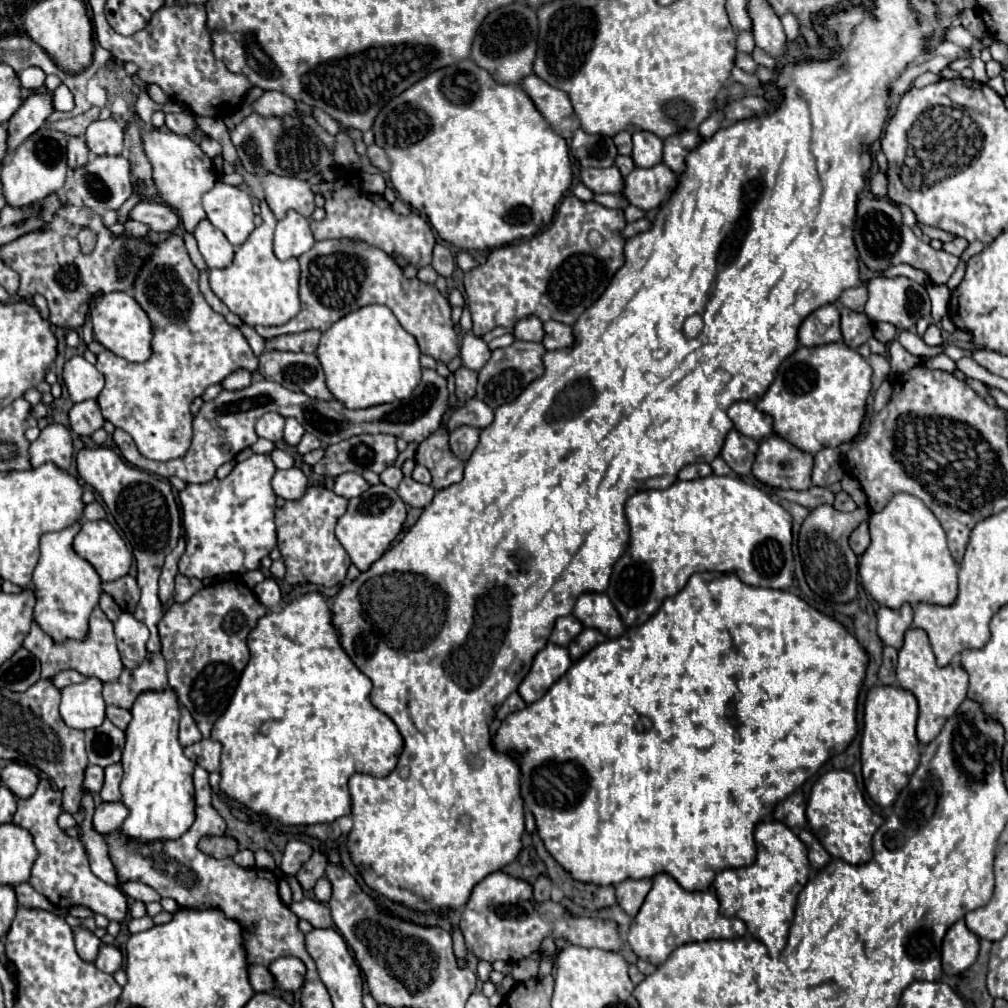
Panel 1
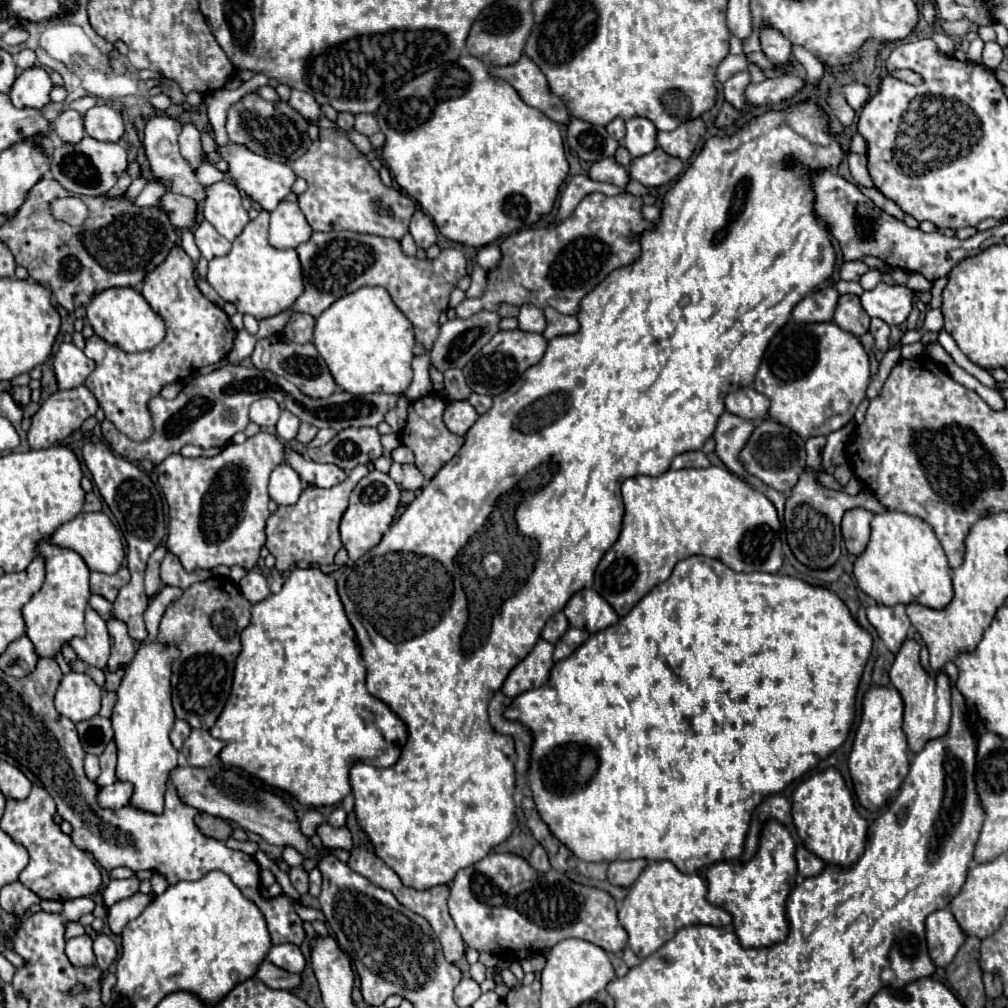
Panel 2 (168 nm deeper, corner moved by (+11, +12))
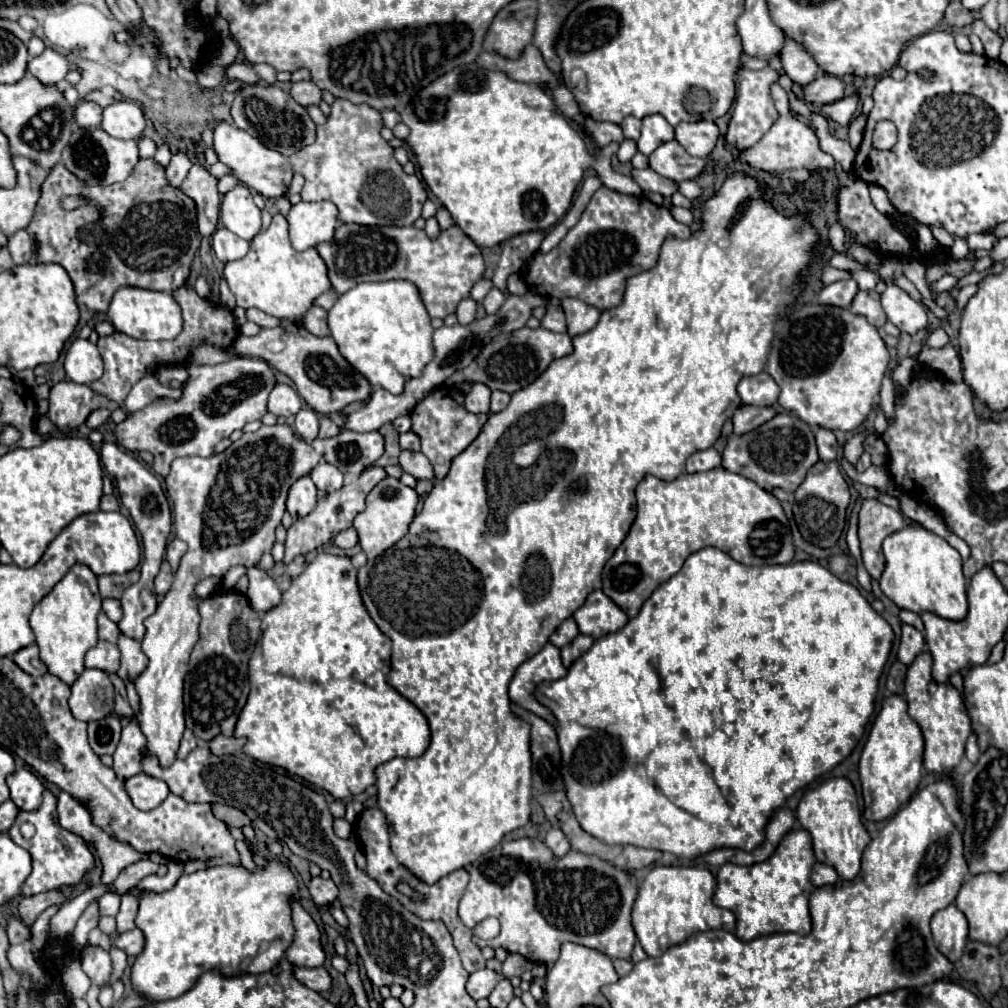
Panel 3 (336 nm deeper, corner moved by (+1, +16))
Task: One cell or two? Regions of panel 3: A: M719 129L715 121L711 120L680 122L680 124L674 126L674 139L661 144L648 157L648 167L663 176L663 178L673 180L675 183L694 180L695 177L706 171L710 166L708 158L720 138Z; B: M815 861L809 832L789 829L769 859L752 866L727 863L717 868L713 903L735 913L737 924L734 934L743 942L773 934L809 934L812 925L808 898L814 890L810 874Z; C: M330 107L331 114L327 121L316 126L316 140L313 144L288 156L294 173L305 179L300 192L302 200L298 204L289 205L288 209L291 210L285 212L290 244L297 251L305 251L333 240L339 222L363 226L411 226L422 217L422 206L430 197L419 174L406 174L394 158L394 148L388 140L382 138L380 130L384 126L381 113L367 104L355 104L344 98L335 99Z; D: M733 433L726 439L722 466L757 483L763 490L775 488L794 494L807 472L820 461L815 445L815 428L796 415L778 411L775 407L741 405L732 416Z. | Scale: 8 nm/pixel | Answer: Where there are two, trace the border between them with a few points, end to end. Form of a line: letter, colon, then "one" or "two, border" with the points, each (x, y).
A: two, border (673, 139), (691, 155), (707, 158)
B: one
C: two, border (302, 199), (326, 199), (330, 201), (336, 207), (336, 218), (339, 221)
D: two, border (778, 411), (757, 427), (741, 435), (732, 433)

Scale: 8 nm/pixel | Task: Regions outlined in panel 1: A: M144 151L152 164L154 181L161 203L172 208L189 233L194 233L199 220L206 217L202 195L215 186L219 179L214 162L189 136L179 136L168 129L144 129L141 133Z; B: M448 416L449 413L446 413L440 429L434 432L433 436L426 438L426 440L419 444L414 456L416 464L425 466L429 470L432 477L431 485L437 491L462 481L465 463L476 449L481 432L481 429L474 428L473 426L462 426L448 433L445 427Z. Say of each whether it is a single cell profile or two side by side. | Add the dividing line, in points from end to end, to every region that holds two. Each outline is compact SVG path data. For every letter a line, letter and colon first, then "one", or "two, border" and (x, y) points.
A: one
B: two, border (449, 433), (448, 447), (464, 463)

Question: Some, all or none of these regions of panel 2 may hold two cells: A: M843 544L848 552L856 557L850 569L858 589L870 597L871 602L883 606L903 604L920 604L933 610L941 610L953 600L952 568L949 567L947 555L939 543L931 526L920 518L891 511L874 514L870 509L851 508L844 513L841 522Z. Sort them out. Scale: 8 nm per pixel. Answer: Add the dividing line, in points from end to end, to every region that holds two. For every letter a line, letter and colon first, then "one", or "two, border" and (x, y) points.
A: two, border (874, 514), (870, 522), (868, 542), (862, 552), (855, 556)

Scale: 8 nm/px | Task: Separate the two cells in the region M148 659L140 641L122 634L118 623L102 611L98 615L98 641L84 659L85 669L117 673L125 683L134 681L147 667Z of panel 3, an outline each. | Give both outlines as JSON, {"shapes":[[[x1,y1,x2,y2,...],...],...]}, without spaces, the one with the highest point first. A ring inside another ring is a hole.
{"shapes":[[[101,611,98,615,98,641,95,647,90,648,86,653,85,669,116,673,120,665,121,652,117,641,121,633,118,623,113,622]],[[121,633,118,636,117,645,121,652,120,665,116,670,117,676,123,679,125,683,134,681,145,670,148,663,141,643]]]}

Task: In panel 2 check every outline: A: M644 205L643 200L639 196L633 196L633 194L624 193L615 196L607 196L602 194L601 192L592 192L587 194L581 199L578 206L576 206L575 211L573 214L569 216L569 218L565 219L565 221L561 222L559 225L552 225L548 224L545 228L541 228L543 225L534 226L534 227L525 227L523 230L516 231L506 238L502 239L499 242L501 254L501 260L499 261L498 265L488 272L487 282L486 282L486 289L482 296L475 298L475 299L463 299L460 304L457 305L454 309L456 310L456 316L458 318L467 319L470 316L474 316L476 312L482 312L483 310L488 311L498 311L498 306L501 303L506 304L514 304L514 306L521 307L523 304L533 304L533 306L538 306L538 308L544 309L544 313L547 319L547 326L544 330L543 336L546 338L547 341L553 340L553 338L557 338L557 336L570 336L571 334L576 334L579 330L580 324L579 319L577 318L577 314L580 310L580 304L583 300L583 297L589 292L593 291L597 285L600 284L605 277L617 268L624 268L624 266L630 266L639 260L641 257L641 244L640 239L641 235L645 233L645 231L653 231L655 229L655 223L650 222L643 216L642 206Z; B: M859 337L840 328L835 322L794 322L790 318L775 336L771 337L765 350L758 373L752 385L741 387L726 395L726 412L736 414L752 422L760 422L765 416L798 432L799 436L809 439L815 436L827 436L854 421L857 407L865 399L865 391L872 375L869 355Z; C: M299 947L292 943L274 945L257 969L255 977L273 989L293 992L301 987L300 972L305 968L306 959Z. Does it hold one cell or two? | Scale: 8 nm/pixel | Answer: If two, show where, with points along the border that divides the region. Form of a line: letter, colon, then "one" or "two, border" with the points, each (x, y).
A: two, border (544, 309), (547, 306), (552, 306), (562, 313), (575, 315)
B: two, border (752, 385), (757, 392), (760, 392), (769, 401), (767, 415)
C: two, border (266, 959), (288, 971), (299, 973)

